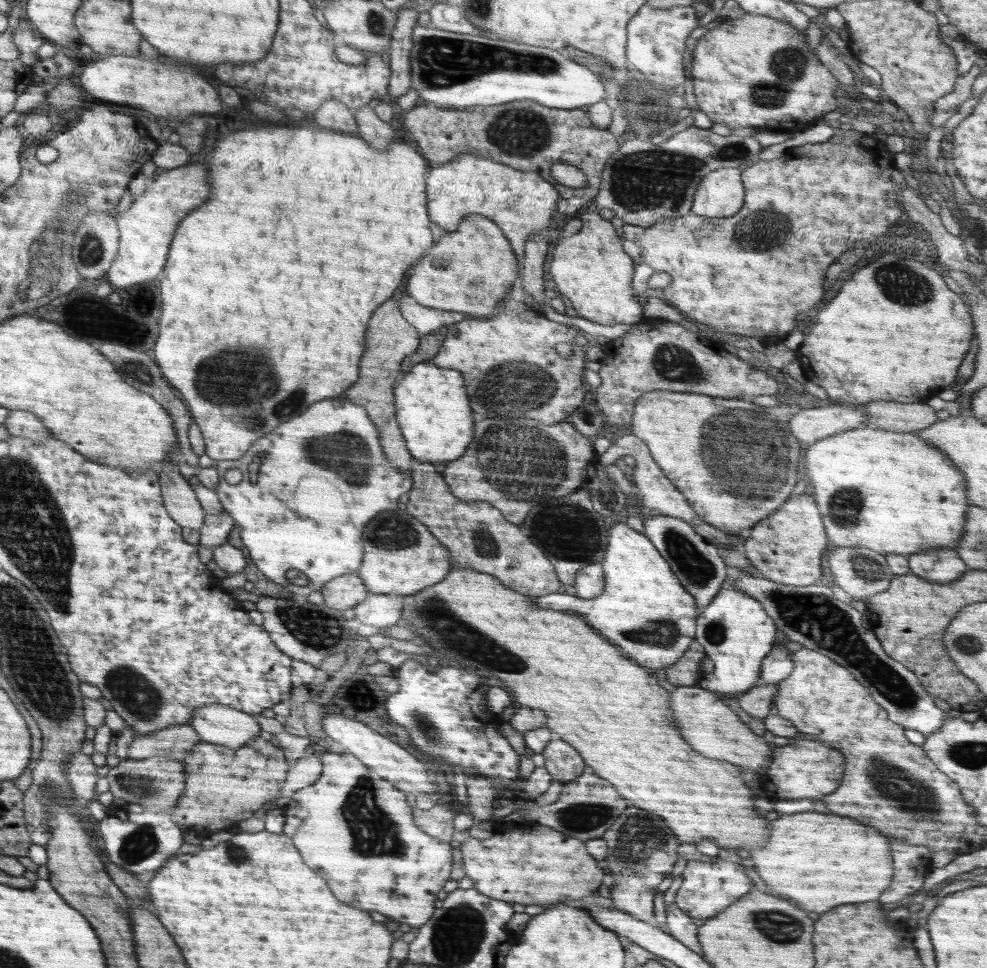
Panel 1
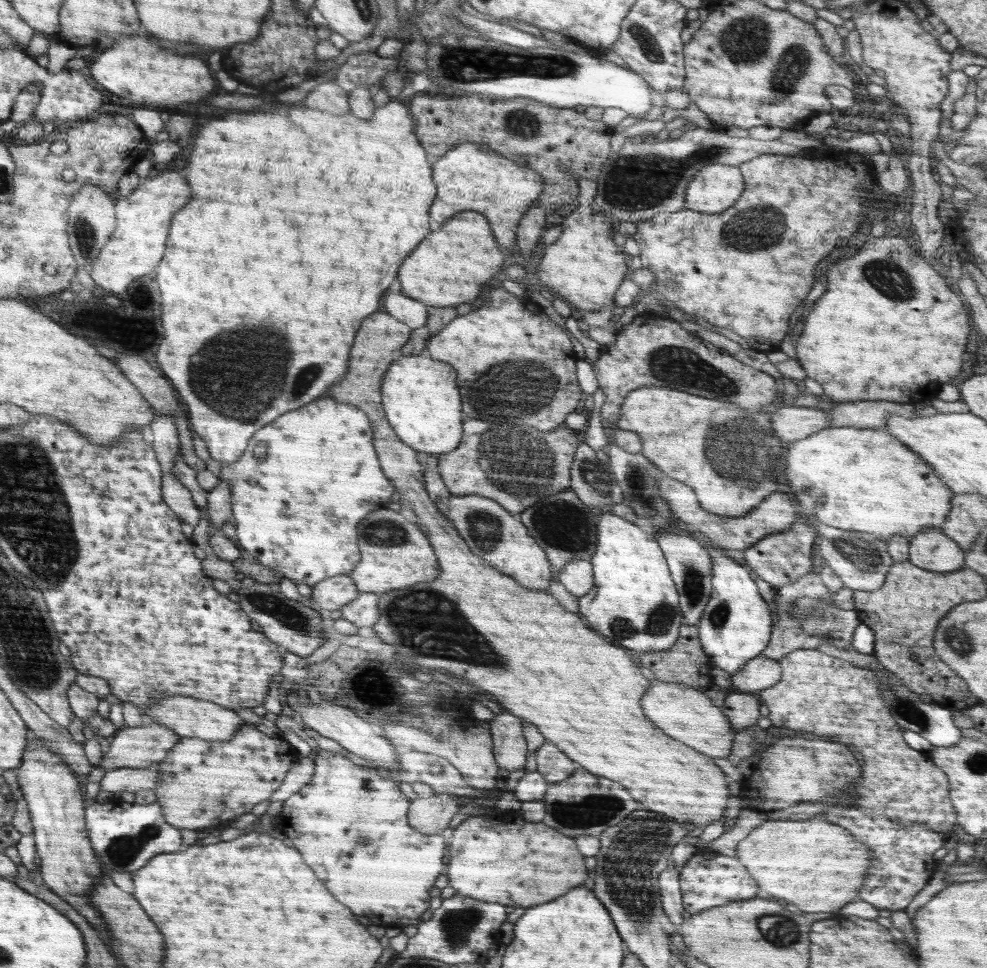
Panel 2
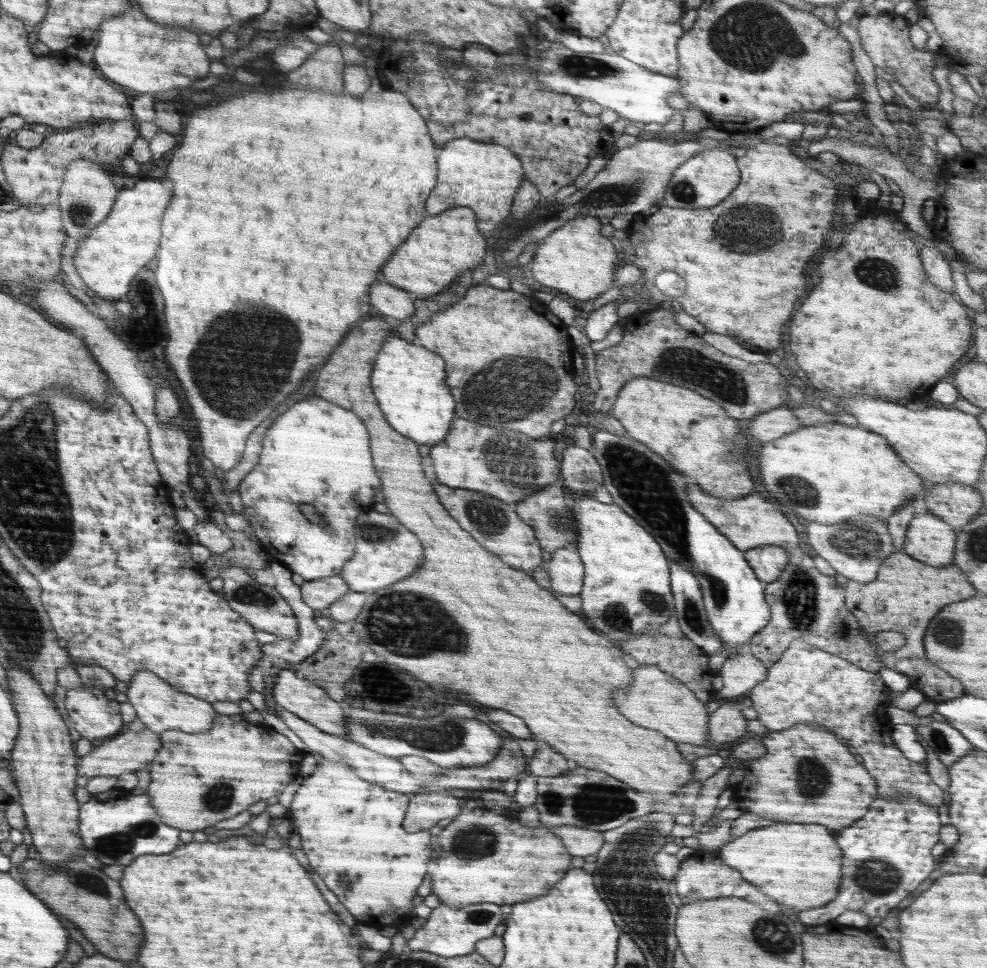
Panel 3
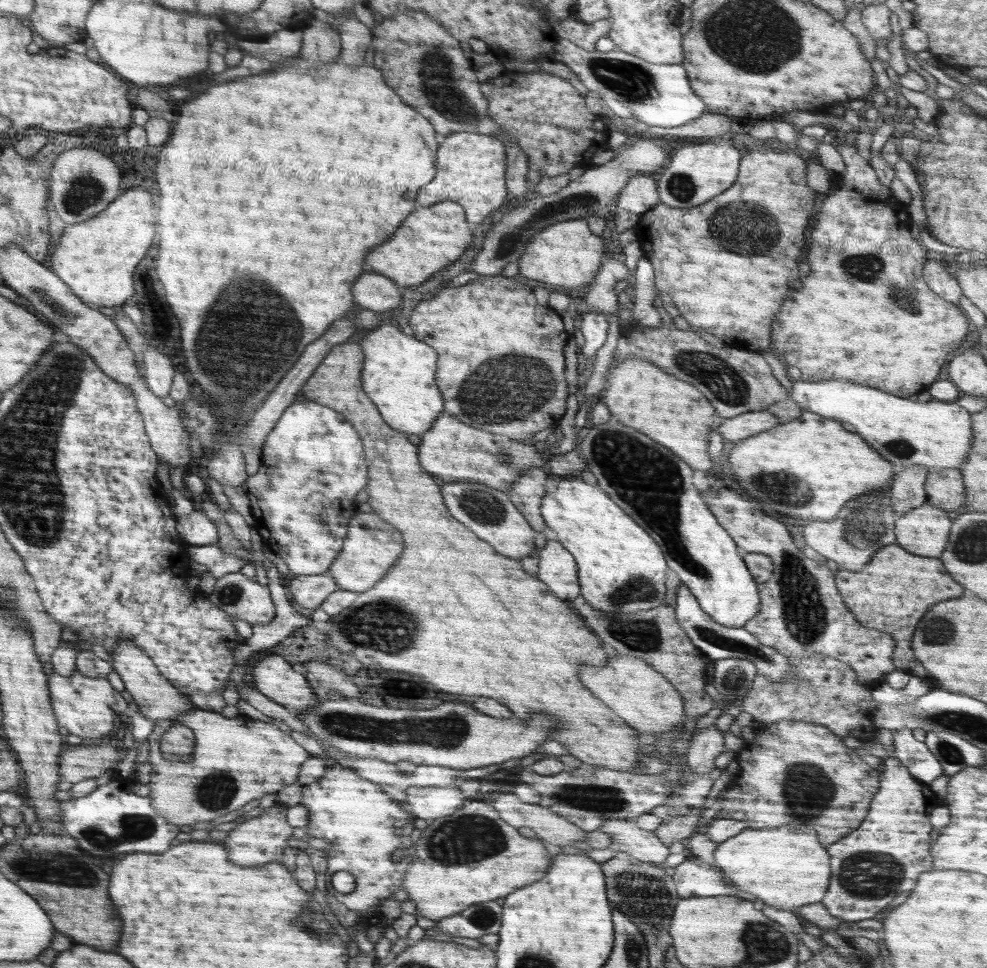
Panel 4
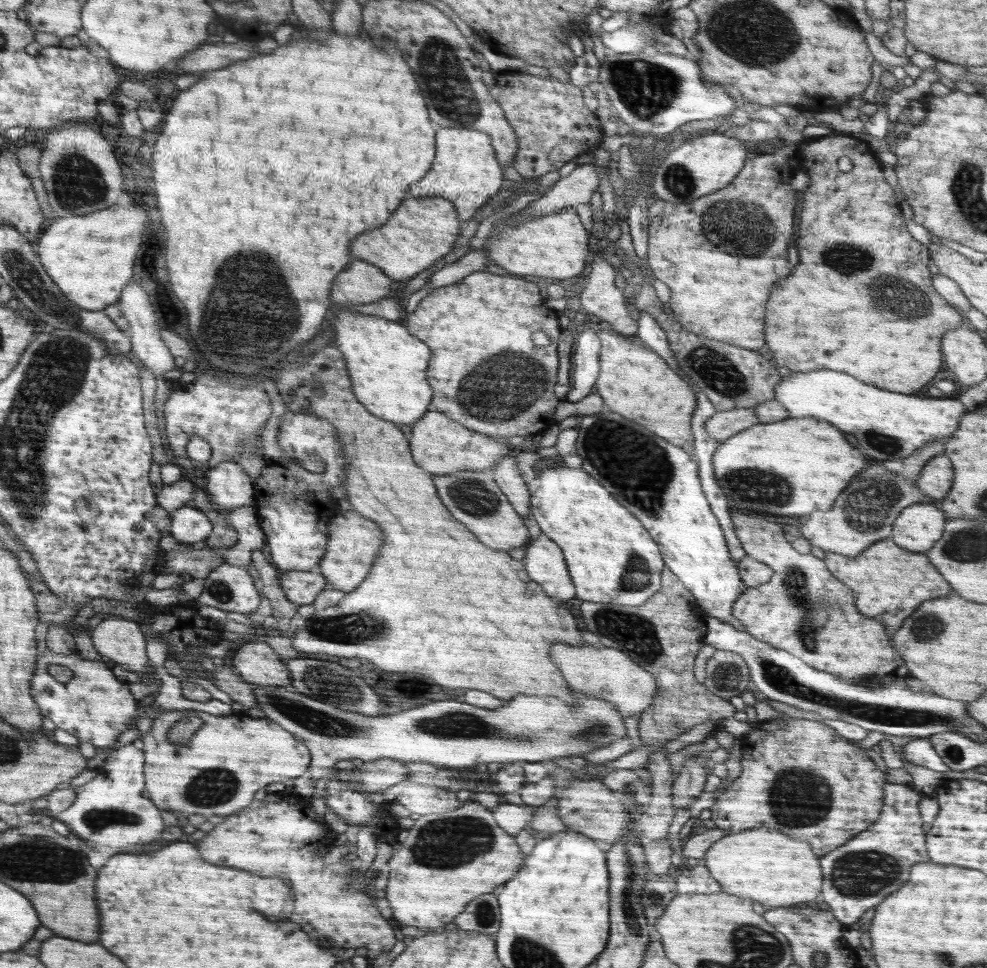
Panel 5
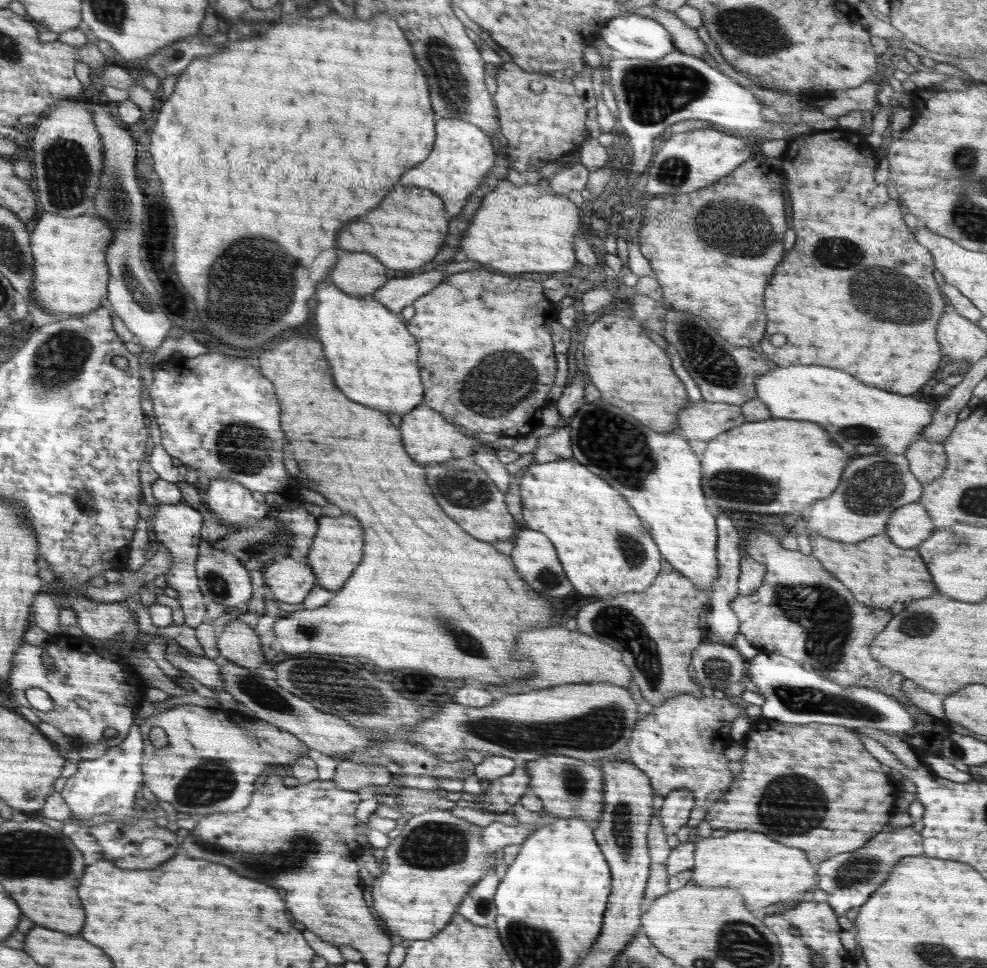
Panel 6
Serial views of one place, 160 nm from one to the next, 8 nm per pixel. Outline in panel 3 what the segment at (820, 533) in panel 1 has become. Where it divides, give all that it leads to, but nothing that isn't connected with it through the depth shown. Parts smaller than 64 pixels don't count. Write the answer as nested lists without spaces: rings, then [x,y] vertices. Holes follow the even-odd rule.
[[[766,545],[744,551],[748,564],[758,580],[770,583],[776,580],[789,563],[789,554],[781,546]]]

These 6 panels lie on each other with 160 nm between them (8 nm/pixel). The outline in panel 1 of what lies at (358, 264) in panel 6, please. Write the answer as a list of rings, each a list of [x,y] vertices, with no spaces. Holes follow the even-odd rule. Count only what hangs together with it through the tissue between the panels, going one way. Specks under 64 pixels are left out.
[[[404,294],[406,300],[400,302],[400,308],[406,319],[419,331],[421,336],[430,335],[434,331],[438,331],[440,327],[456,324],[460,320],[464,320],[464,314],[458,312],[440,312],[434,308],[428,308],[414,301],[410,302]]]

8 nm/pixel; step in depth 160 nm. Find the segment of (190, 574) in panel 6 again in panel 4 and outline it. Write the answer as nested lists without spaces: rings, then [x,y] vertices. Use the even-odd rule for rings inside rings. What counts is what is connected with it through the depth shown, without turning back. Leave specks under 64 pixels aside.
[[[193,511],[188,515],[177,517],[179,533],[190,545],[204,546],[216,544],[219,540],[218,526],[203,511]]]

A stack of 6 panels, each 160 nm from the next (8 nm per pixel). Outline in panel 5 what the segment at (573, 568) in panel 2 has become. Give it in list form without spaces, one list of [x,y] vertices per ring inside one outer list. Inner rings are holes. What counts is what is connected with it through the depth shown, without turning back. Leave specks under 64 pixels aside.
[[[544,533],[529,541],[524,548],[522,564],[528,576],[542,586],[548,596],[558,596],[562,600],[576,598],[575,586],[562,556],[562,550]]]

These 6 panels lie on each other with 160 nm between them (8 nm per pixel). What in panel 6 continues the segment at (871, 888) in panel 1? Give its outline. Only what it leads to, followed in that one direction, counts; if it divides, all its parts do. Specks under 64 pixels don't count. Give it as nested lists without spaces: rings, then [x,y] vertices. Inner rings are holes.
[[[730,832],[722,838],[699,837],[694,840],[692,882],[701,887],[728,886],[738,890],[748,910],[766,908],[805,893],[811,895],[819,879],[816,864],[811,863],[798,848],[788,848],[760,832]]]

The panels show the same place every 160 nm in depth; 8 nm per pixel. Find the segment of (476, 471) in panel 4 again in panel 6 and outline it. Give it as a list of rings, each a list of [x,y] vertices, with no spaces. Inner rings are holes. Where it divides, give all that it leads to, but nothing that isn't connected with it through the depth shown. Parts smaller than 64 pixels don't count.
[[[424,404],[402,416],[400,432],[403,432],[408,456],[411,456],[418,464],[444,463],[454,458],[466,458],[485,447],[472,433],[468,433],[454,423],[448,424],[441,413],[430,410],[430,407]]]

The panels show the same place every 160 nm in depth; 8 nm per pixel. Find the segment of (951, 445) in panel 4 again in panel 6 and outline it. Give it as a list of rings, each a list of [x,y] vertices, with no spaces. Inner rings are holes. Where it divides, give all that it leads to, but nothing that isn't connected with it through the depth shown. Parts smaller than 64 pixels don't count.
[[[790,366],[790,368],[769,370],[764,376],[755,380],[755,389],[757,397],[766,404],[772,417],[816,422],[824,426],[830,438],[846,452],[858,444],[868,444],[868,446],[872,444],[883,452],[904,455],[913,440],[932,422],[936,409],[936,402],[922,402],[912,398],[912,395],[898,396],[882,388],[872,388],[842,370],[824,368],[824,366]]]

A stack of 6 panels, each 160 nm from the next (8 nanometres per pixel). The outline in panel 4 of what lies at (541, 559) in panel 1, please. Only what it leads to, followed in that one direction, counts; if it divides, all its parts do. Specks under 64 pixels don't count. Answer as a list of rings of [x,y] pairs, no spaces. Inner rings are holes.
[[[450,482],[444,483],[443,500],[456,520],[470,528],[478,538],[492,544],[496,552],[519,561],[526,556],[535,555],[536,532],[522,513],[514,507],[506,492],[490,488],[480,482]]]

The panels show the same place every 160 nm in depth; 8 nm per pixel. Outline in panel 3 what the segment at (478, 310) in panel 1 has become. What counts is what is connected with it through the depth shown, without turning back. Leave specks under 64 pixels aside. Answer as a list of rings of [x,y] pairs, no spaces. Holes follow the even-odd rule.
[[[468,207],[449,208],[448,212],[431,216],[420,224],[418,232],[408,236],[404,246],[396,250],[396,256],[384,266],[388,283],[408,292],[414,298],[437,296],[460,278],[462,272],[478,267],[486,256],[485,235],[477,228],[475,212]]]

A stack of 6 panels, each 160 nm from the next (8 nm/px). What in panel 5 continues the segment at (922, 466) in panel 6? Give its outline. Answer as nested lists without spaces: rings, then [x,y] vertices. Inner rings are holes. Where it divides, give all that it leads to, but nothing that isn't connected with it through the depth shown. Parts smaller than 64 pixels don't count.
[[[941,453],[924,465],[916,485],[926,496],[942,500],[951,492],[954,475],[951,460]]]

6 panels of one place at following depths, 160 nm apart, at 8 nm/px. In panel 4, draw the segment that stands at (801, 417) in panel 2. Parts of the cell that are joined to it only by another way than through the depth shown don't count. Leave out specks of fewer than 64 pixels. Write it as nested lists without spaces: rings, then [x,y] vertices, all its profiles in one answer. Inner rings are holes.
[[[768,409],[740,414],[738,416],[724,417],[718,432],[730,442],[746,440],[749,436],[756,436],[758,432],[776,428],[781,422]]]

